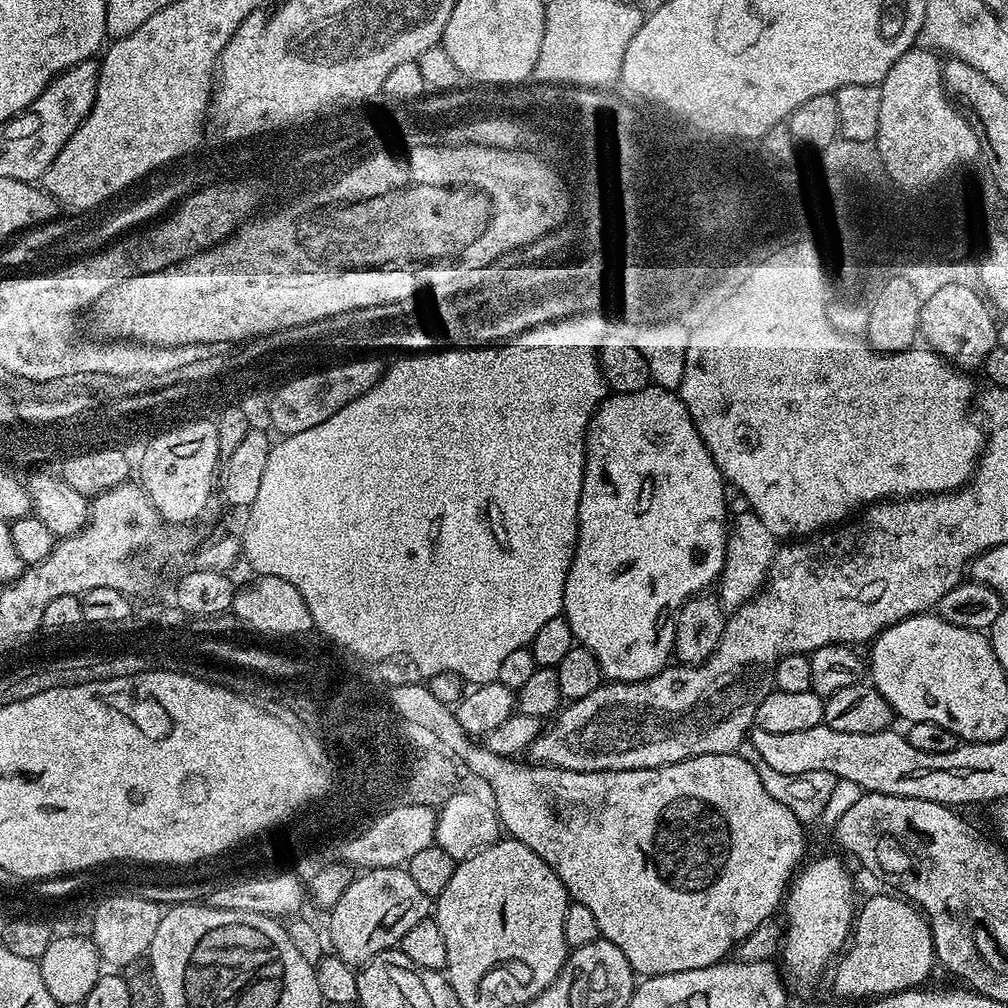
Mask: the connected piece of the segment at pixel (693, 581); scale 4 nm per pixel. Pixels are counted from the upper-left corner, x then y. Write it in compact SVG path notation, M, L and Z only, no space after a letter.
M649 386L637 392L609 394L601 400L596 413L592 416L592 421L588 424L588 433L584 439L584 485L580 495L580 525L576 535L574 558L566 574L562 615L568 621L573 641L579 647L590 650L590 654L594 654L600 667L600 675L605 681L636 684L639 680L649 680L654 674L669 667L674 656L676 613L691 597L701 595L705 590L710 589L708 587L711 584L713 587L724 570L730 527L730 515L723 498L725 485L724 475L718 470L686 406L675 391Z

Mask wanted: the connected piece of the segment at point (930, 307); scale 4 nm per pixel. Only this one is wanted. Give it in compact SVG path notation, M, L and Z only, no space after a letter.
M948 285L935 291L930 298L920 305L920 331L923 343L933 352L948 361L957 370L979 369L984 363L986 354L991 348L997 347L997 321L992 321L993 313L986 303L985 297L973 285Z

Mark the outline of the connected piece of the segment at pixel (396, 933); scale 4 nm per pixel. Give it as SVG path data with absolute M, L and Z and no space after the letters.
M407 867L370 868L361 871L353 878L350 886L346 886L342 898L338 898L338 902L327 913L327 916L328 932L326 928L326 936L330 941L331 951L342 957L347 964L363 966L369 960L373 960L378 953L395 949L399 945L402 934L406 934L406 930L410 930L410 926L429 919L430 898L426 894L422 894L422 890L418 890L414 878L410 878Z

